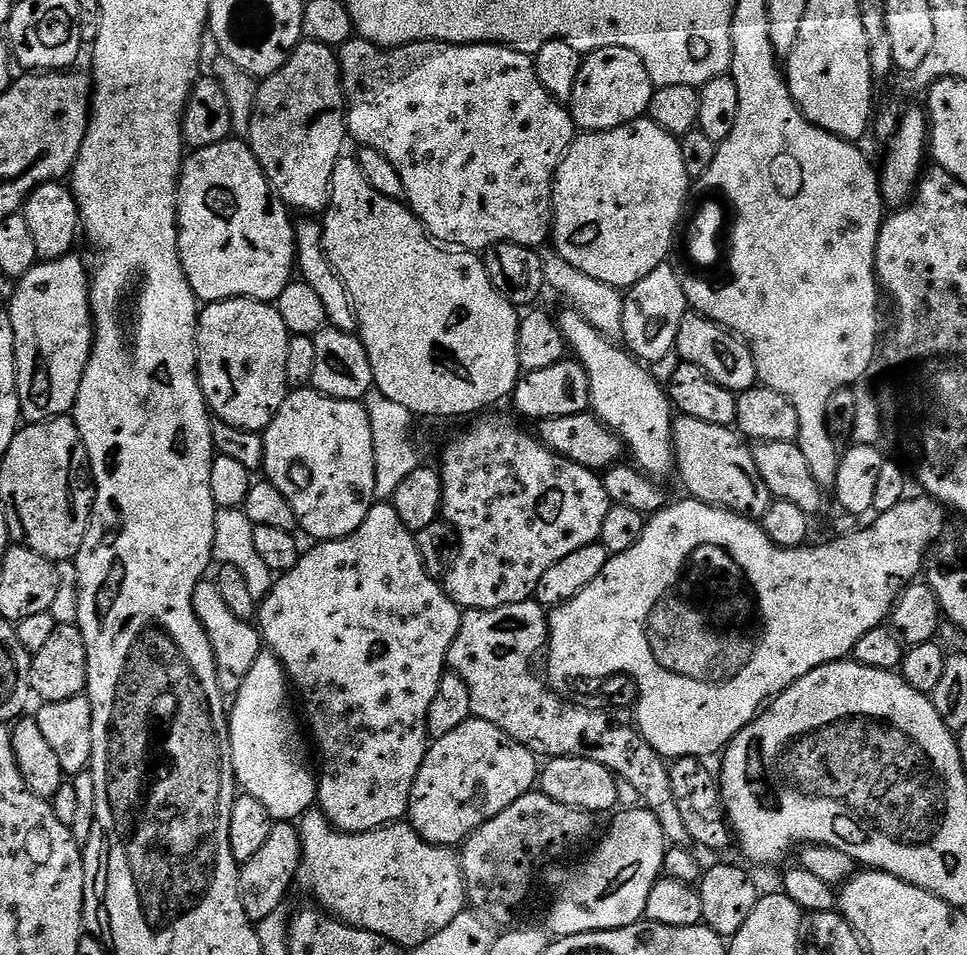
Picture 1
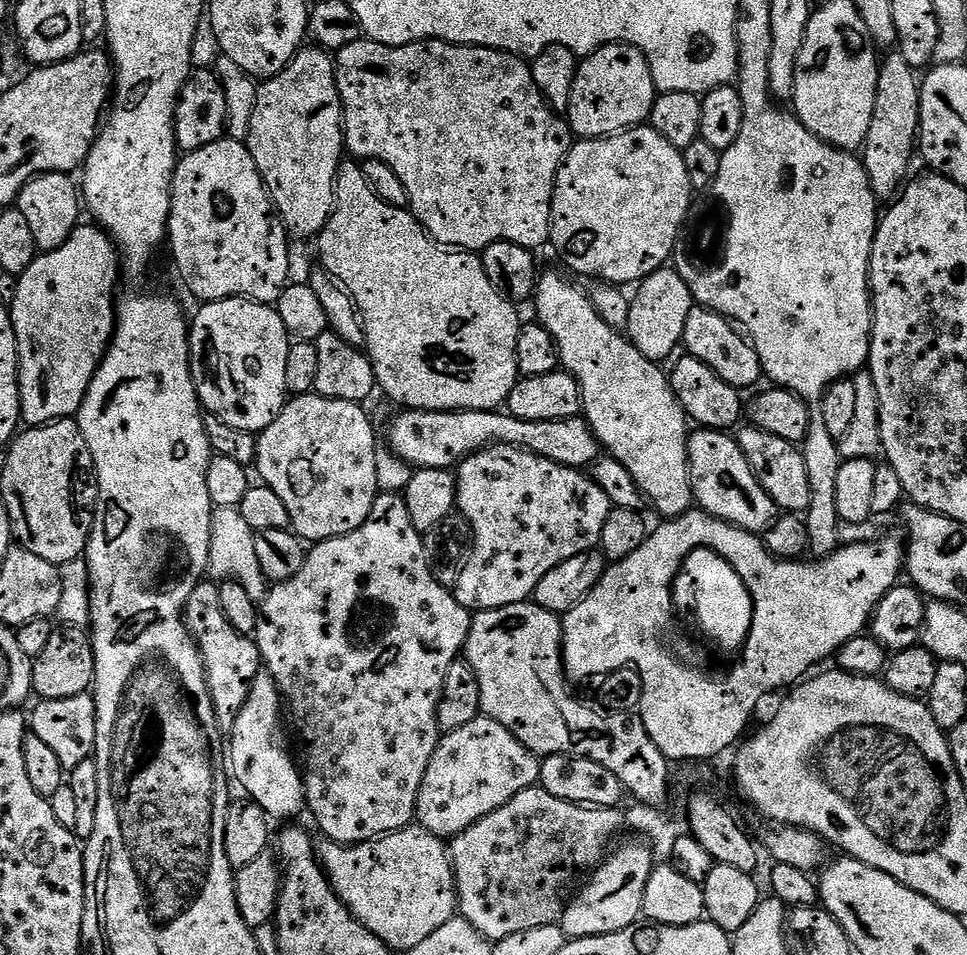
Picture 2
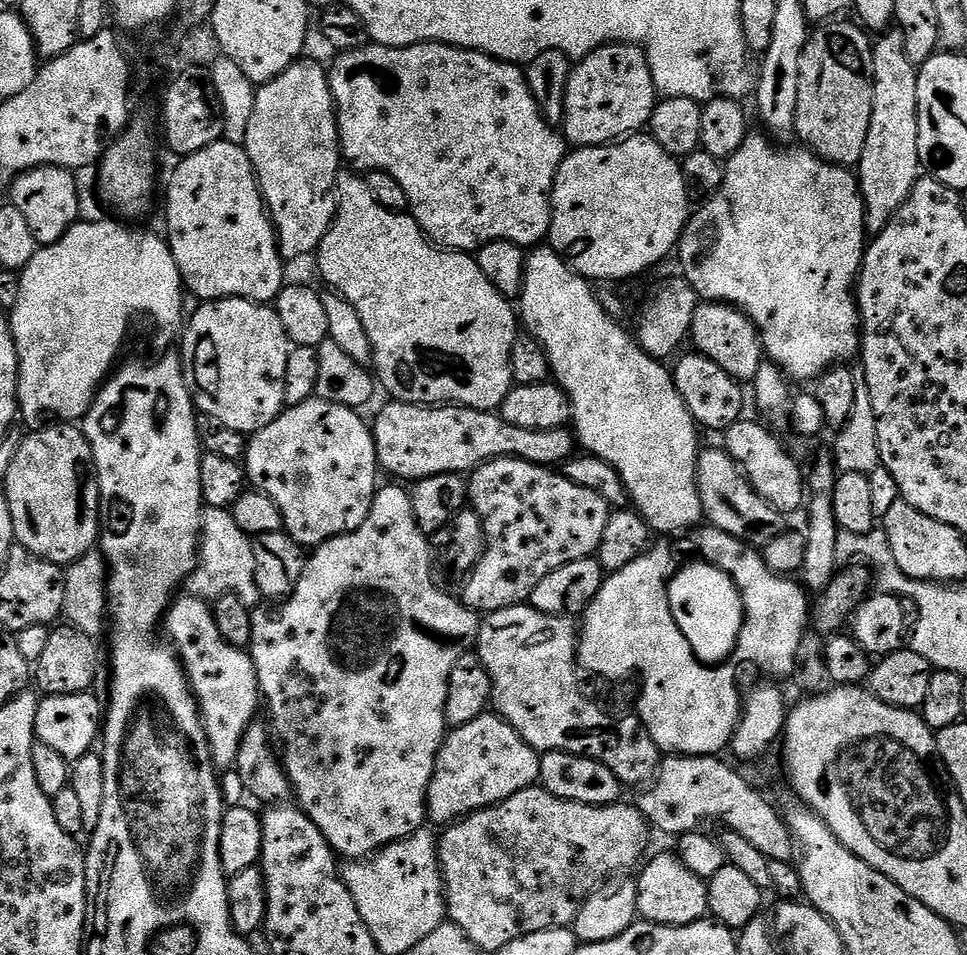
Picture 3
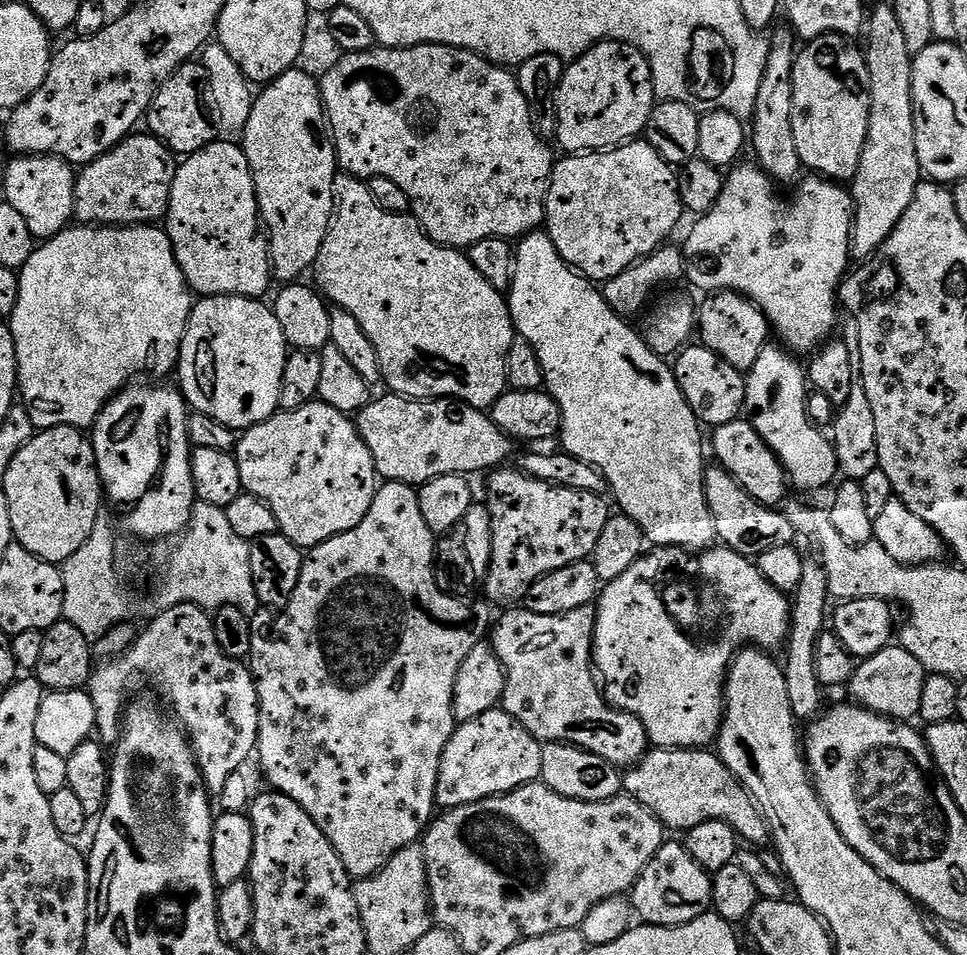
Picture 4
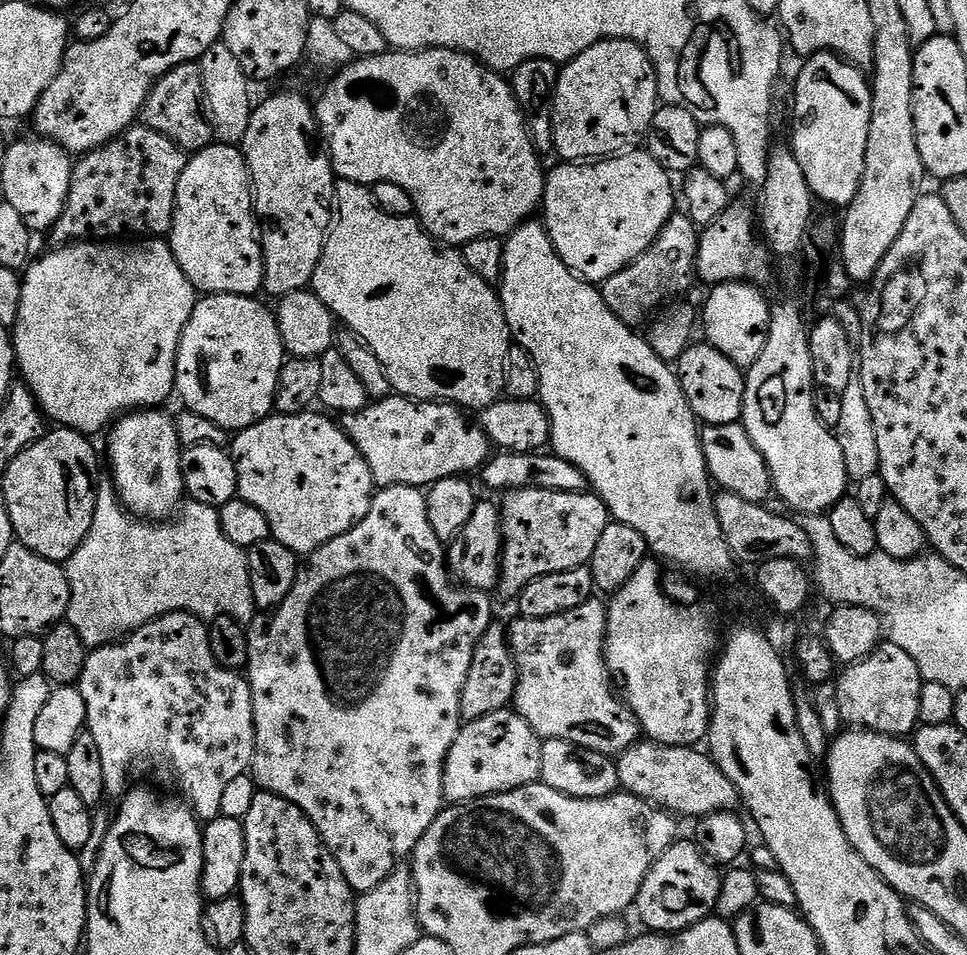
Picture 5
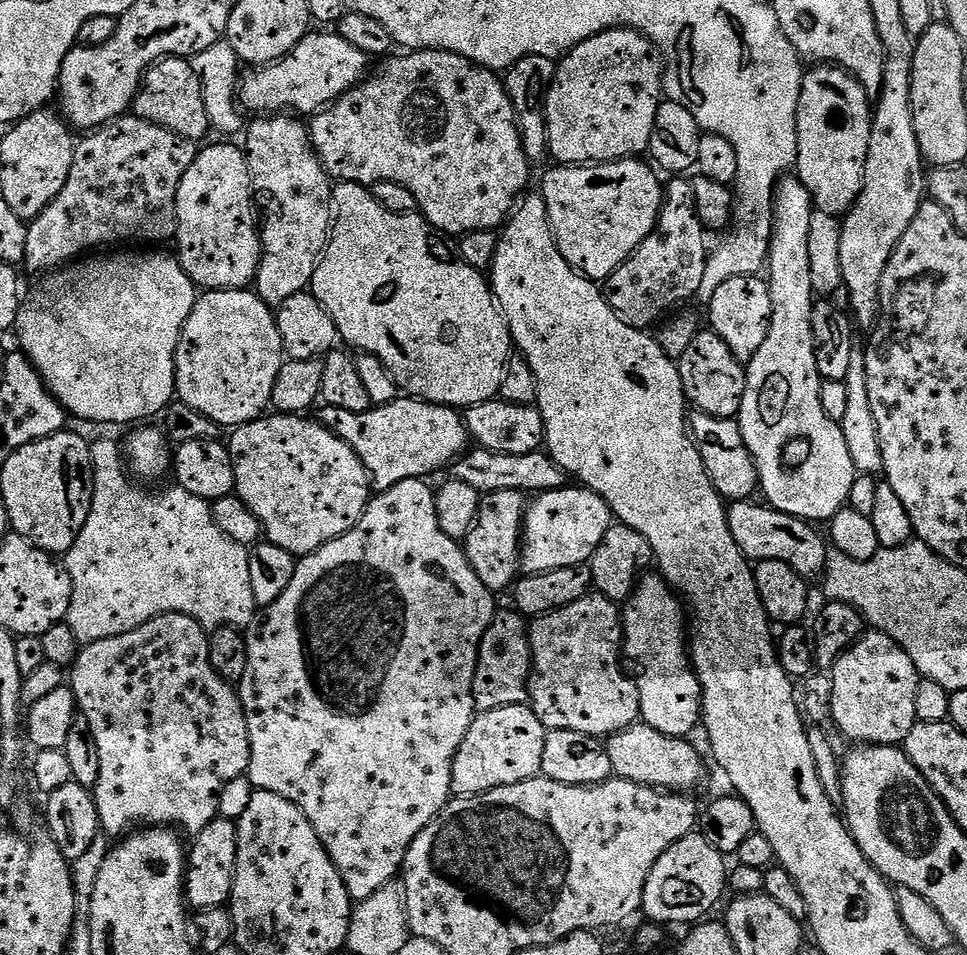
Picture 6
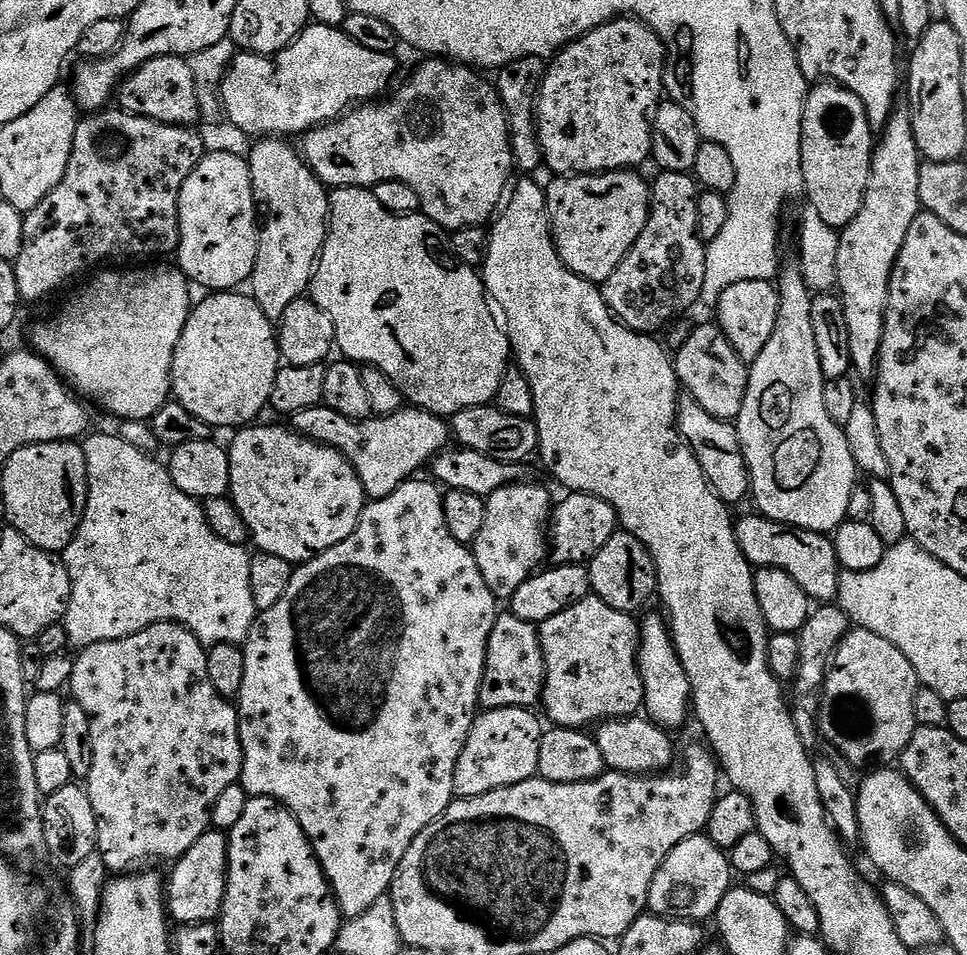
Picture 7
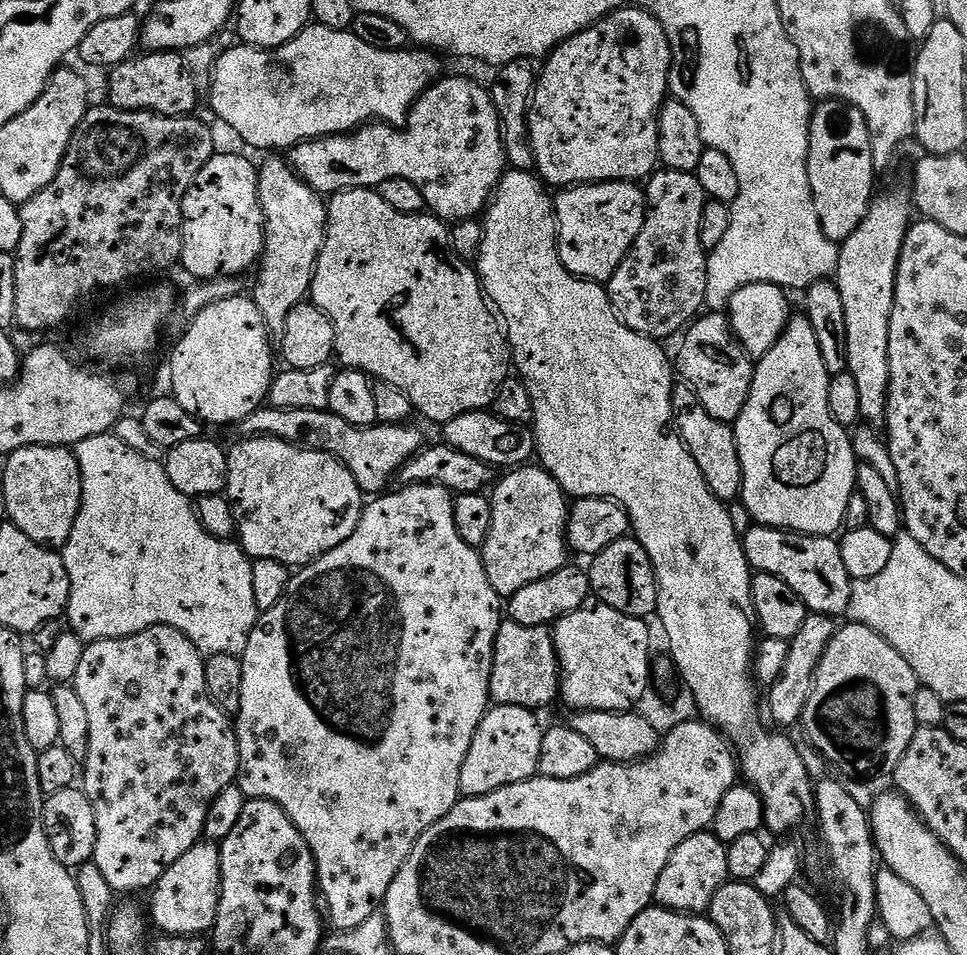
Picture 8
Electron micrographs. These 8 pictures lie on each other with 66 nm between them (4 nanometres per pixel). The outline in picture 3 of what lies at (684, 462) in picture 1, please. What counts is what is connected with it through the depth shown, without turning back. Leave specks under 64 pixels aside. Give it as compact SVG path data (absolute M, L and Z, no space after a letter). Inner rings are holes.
M705 447L696 457L696 481L704 507L704 520L711 527L753 546L766 545L785 531L785 517L757 494L739 464L723 447Z

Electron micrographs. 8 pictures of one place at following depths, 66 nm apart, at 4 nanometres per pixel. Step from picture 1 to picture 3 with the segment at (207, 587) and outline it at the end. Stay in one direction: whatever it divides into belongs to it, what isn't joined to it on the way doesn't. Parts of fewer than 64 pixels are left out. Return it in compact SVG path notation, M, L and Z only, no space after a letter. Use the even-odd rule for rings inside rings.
M184 594L173 599L162 628L168 631L167 639L184 665L188 687L196 695L217 769L231 769L238 758L246 730L257 719L256 711L262 708L258 670L252 661L251 651L230 646L230 642L222 638L218 622L214 622L212 604L197 596Z

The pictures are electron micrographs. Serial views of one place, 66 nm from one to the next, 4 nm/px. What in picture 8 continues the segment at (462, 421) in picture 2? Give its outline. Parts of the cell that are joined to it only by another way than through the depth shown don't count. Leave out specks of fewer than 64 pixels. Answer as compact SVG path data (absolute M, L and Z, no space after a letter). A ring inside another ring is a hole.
M261 406L238 424L240 436L272 436L276 440L285 440L298 444L301 448L313 448L315 452L325 452L342 462L354 474L361 492L380 494L389 487L391 480L399 473L411 456L425 447L426 439L411 423L381 424L379 422L363 428L350 426L346 418L327 410L294 410L293 408L274 408Z

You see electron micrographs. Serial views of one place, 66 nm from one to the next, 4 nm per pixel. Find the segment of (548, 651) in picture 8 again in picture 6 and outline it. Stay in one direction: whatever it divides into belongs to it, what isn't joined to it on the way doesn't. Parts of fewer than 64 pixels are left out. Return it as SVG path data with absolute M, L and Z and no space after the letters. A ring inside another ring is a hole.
M501 607L496 611L478 646L478 662L474 670L472 691L477 713L498 710L502 706L529 703L528 684L532 680L532 651L528 641L528 624L519 612L508 608Z

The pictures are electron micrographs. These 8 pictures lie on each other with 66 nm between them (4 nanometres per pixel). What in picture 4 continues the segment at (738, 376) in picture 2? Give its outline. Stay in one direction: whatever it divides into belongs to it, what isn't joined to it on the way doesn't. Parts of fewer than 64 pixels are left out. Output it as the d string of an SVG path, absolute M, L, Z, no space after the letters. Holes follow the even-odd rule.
M714 292L698 308L698 340L714 350L718 358L726 358L730 366L747 374L758 362L758 354L770 344L770 325L757 304L736 292Z

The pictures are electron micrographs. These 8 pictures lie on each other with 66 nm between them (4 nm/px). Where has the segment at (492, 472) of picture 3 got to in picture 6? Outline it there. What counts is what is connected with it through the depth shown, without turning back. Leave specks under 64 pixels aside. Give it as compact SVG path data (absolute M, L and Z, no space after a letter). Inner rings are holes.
M565 486L553 492L542 492L536 500L527 505L524 514L524 535L520 546L520 566L527 575L542 574L550 570L578 568L587 565L592 559L594 550L602 546L602 538L606 538L606 530L610 530L614 517L608 503L598 494L583 486Z

